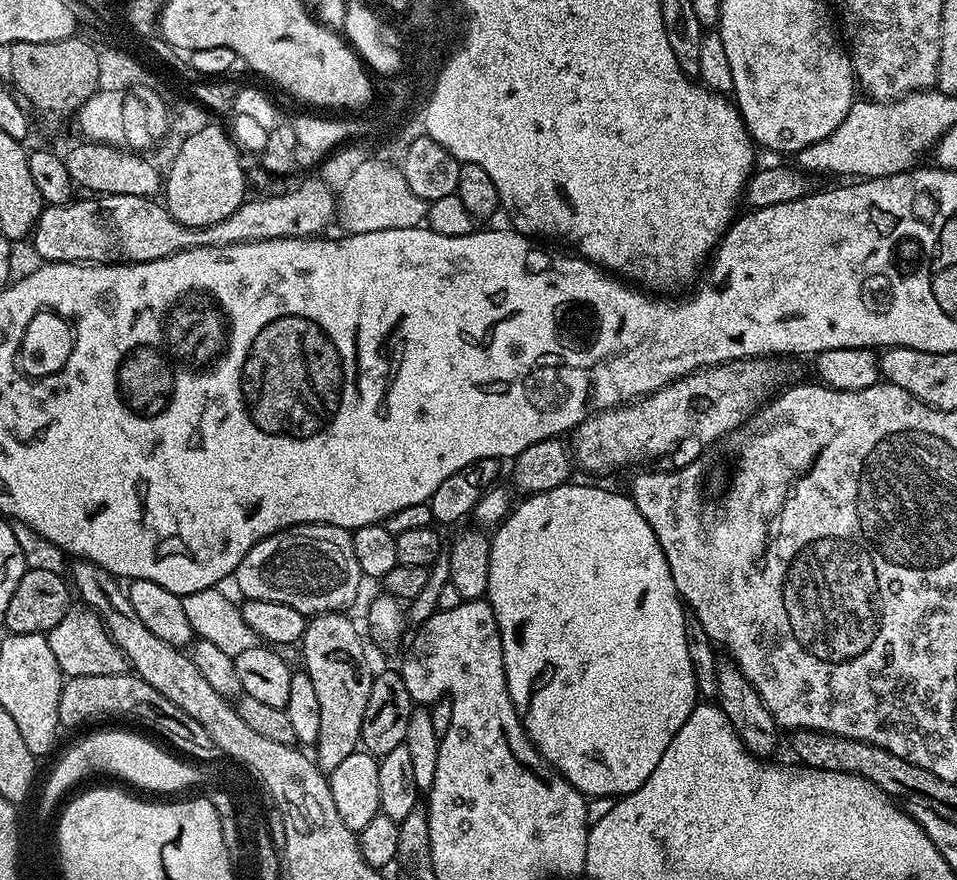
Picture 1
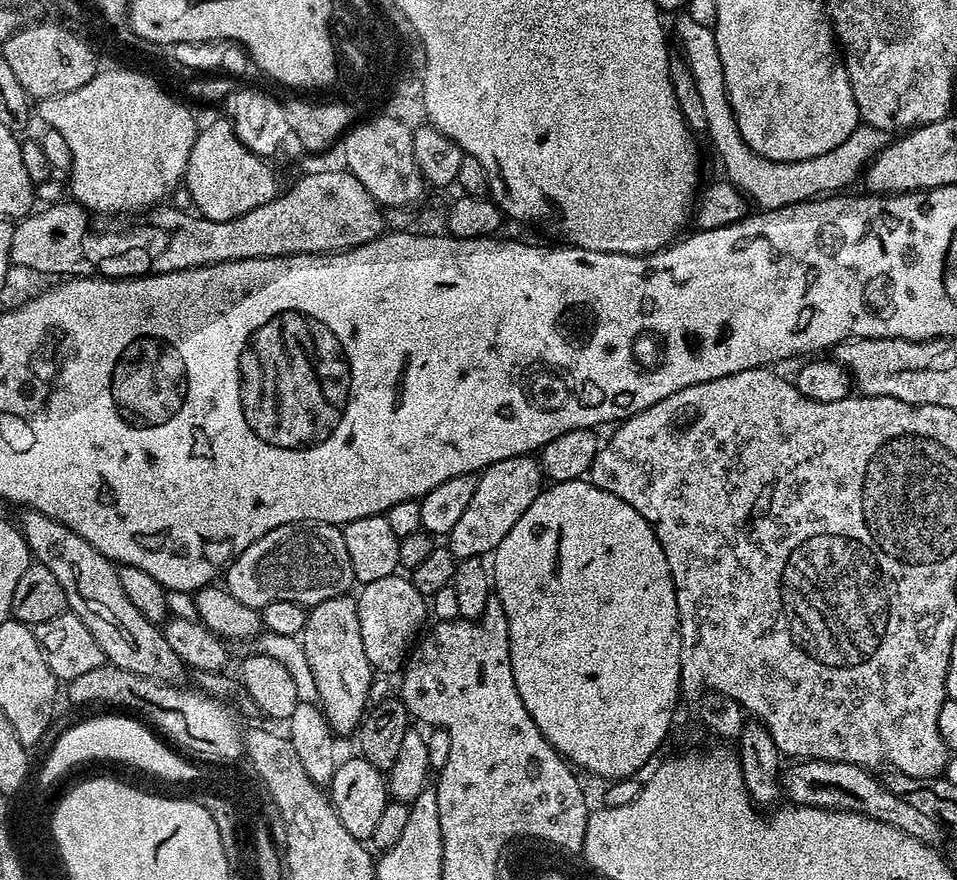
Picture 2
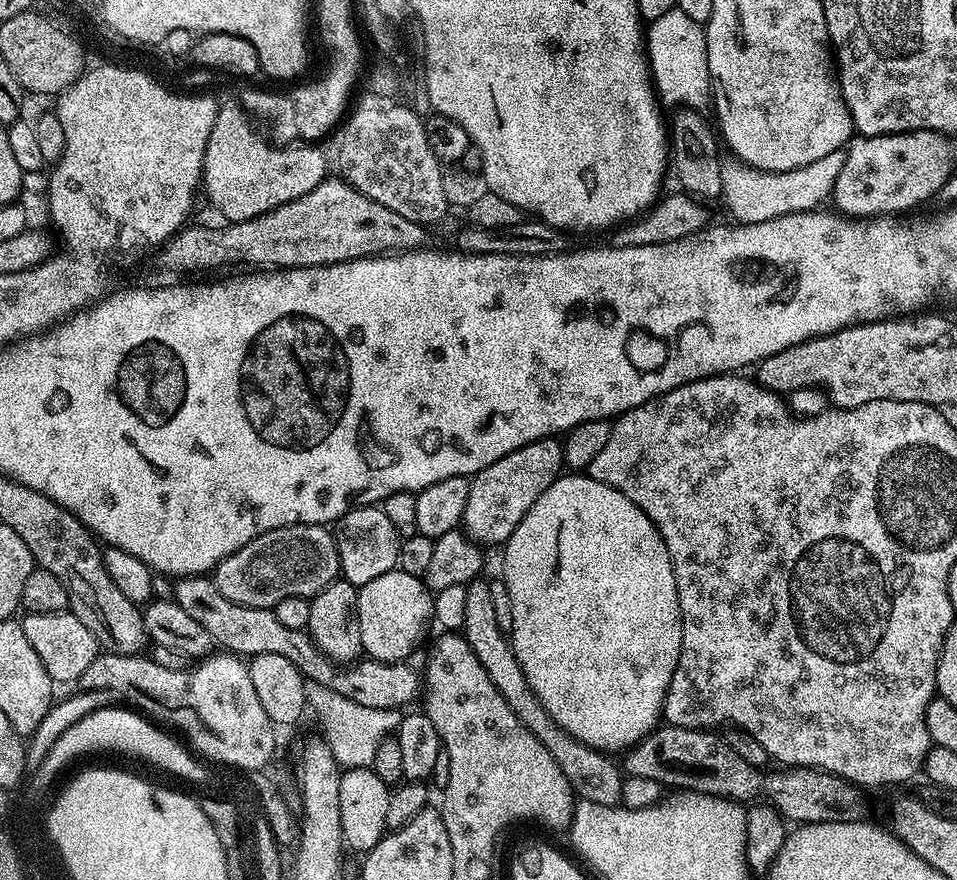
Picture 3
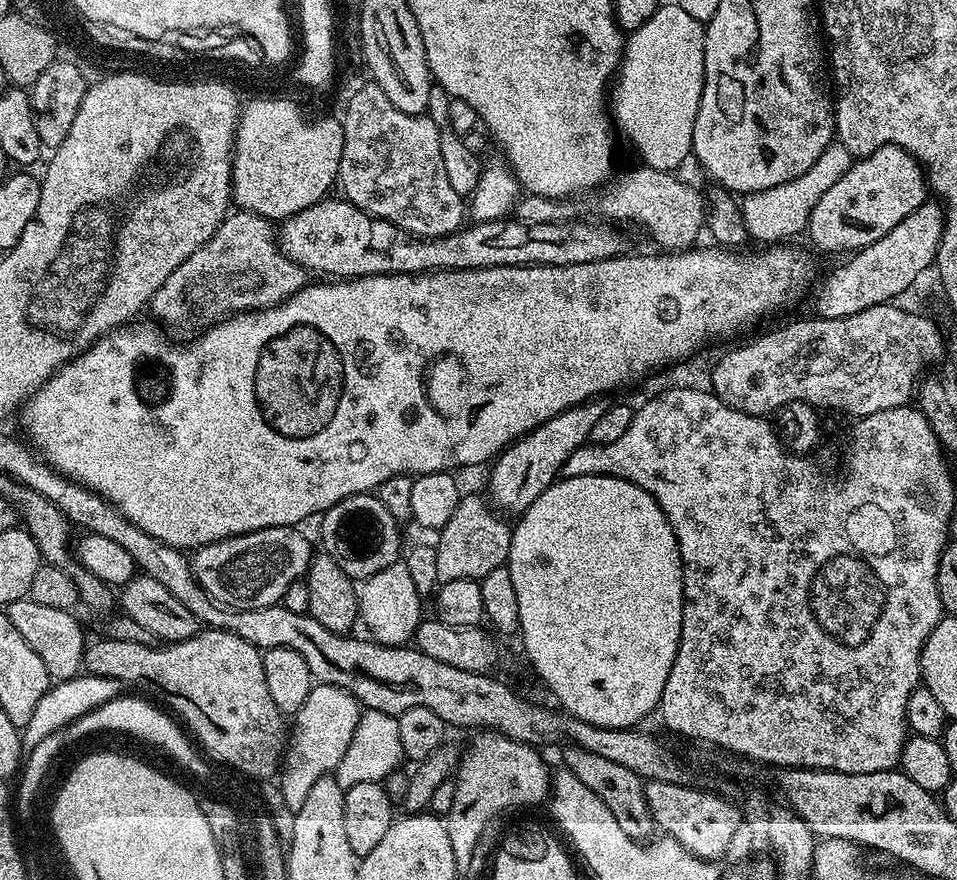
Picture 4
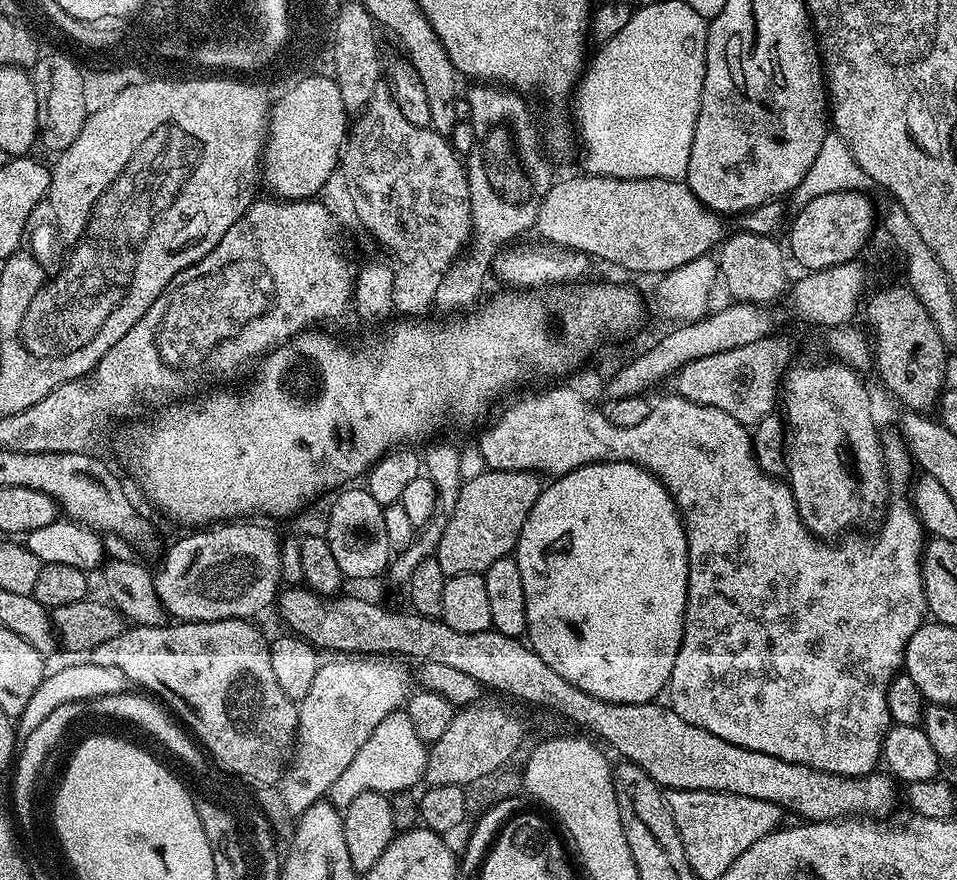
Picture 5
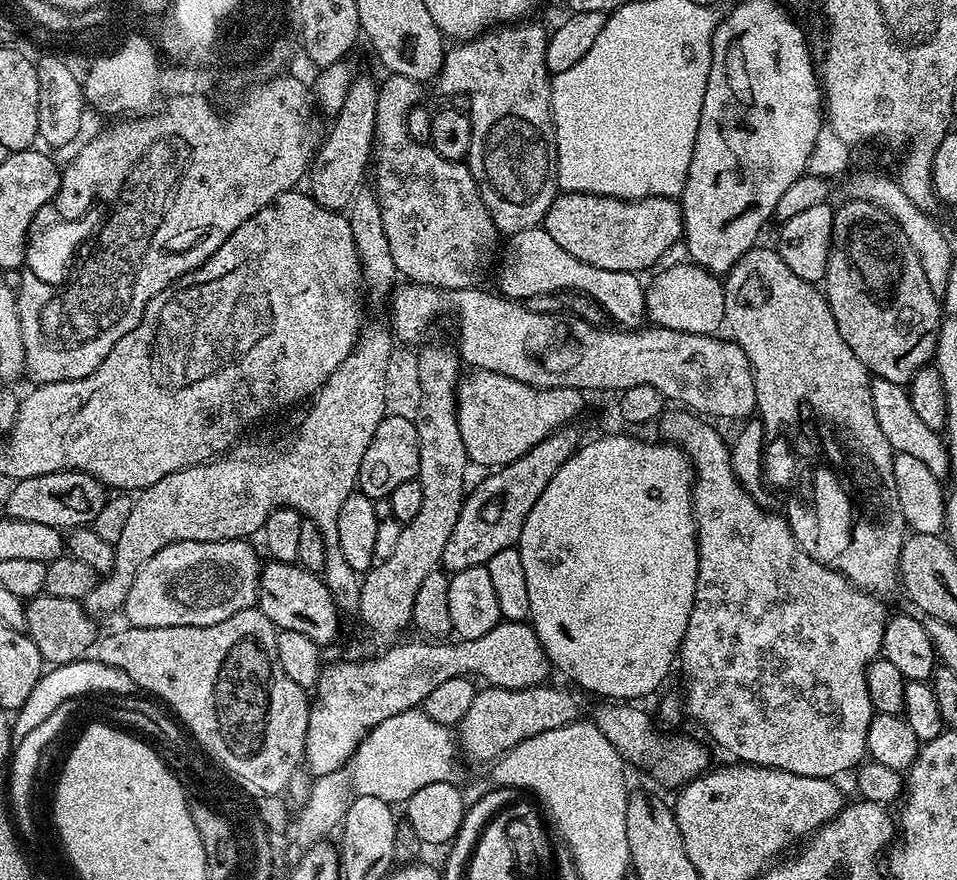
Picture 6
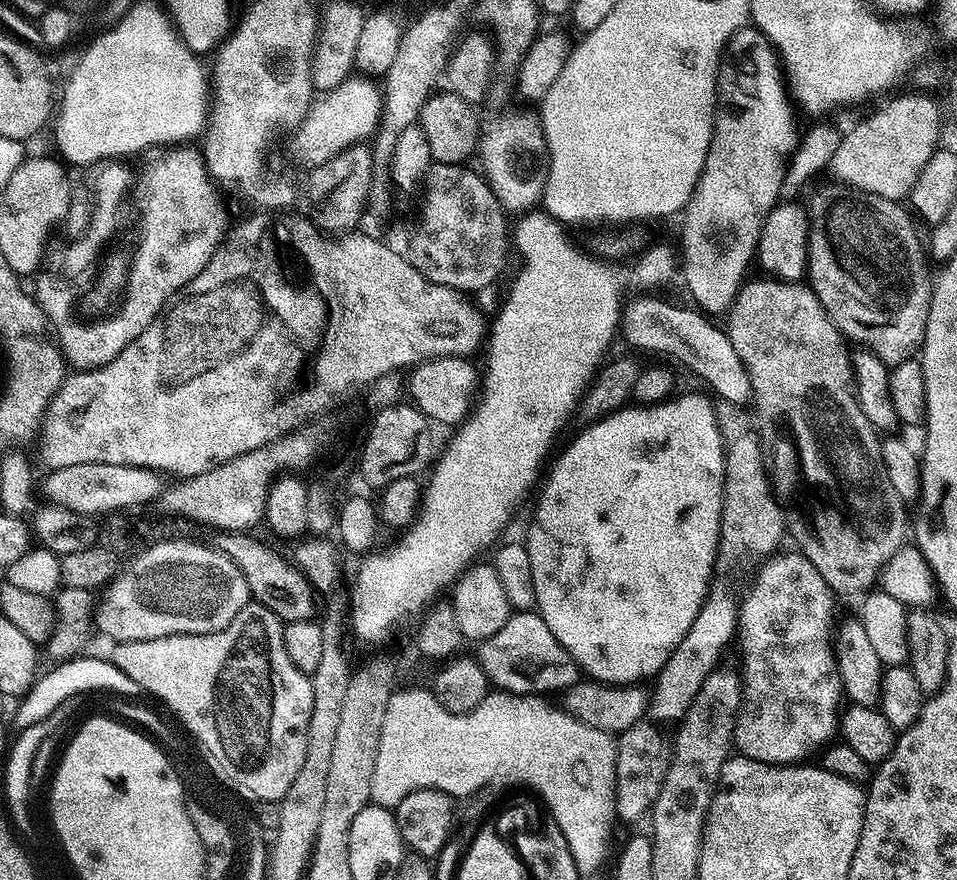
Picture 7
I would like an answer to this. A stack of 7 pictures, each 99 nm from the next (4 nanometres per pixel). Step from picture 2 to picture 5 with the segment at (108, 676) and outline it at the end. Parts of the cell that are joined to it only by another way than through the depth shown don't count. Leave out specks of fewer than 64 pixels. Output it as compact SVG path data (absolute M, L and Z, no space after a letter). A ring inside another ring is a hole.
M251 619L242 620L194 620L191 622L172 622L159 624L158 626L135 626L125 627L124 631L118 634L116 638L107 639L106 642L99 643L86 653L87 663L94 666L116 666L122 670L129 679L132 686L151 694L157 701L163 702L181 721L192 727L192 732L197 741L206 749L212 760L219 758L224 763L230 764L240 772L247 772L249 776L259 777L260 780L270 780L274 784L284 775L284 769L289 763L290 757L294 751L296 742L296 727L298 726L298 714L300 709L297 701L286 698L282 694L282 686L278 686L277 679L274 678L274 670L270 667L270 640L264 637L258 629L252 625Z

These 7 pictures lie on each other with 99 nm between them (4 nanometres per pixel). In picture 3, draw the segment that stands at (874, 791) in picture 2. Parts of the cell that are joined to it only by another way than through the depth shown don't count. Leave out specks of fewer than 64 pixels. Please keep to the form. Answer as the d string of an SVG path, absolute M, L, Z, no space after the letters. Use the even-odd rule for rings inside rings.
M778 768L763 778L763 792L767 801L785 821L794 824L821 824L832 821L858 821L865 817L866 806L861 789L838 775L817 768Z

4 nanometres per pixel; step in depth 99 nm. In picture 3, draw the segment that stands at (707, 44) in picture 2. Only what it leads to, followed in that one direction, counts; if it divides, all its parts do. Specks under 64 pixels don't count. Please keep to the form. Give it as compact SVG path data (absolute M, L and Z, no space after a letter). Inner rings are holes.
M677 7L647 25L648 66L661 105L696 106L701 103L699 100L709 99L708 51L704 29L705 25L694 22L694 18L682 14L682 10ZM844 152L826 154L810 166L795 168L789 172L763 172L751 169L752 188L736 188L732 192L732 216L737 224L757 224L772 218L782 218L791 212L811 212L819 209L823 200L827 201L832 194L832 184L842 170Z

